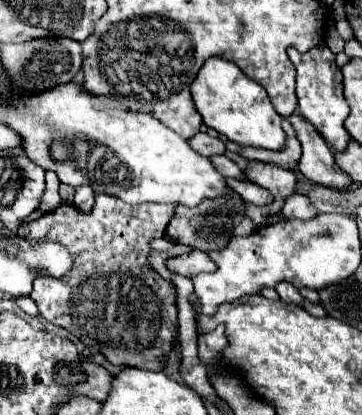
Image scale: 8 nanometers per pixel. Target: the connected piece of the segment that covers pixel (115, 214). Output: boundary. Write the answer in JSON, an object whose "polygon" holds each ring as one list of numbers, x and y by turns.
{"polygon":[[94,194,96,204,92,212,80,212,70,204,60,204,56,210,46,212,42,218,22,224,18,234,32,240,56,240,68,246,74,266,60,278,38,278,34,282,30,298,38,304,40,316,48,322,62,326,72,332,88,348,102,352,116,366,138,366,148,370,164,370,166,356,172,352,174,336,178,332,178,306,176,306,176,288,170,280,164,280,150,264,148,256,152,254,150,240,162,238,168,222,174,216,176,204,128,204,110,194]]}

